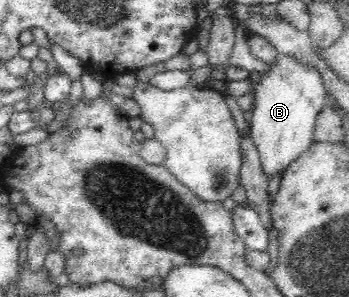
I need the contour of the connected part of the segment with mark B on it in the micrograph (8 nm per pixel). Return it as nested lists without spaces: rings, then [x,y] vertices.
[[[277,54],[267,70],[261,74],[260,83],[254,85],[256,93],[249,131],[260,156],[260,168],[269,181],[275,175],[282,175],[310,147],[314,140],[316,115],[328,102],[328,97],[316,68],[302,64],[296,58]]]

